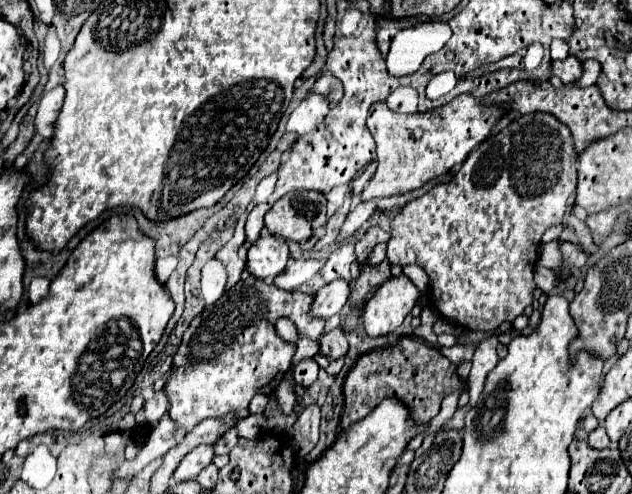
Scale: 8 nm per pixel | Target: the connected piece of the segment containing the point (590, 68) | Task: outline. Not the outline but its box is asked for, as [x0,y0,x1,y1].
[575,60,601,88]

